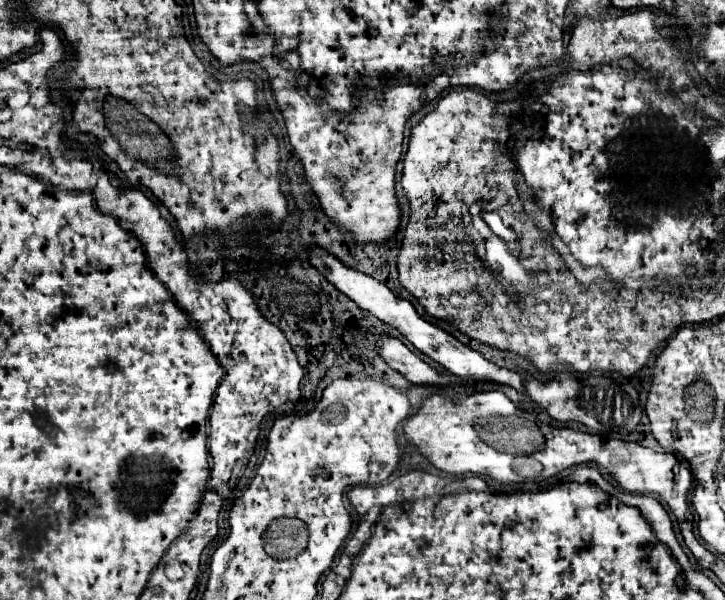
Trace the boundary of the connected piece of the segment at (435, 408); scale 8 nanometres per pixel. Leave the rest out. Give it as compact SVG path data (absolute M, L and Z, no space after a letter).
M488 392L488 394L476 394L466 400L452 402L444 396L432 396L422 402L422 408L416 416L408 418L404 424L406 438L420 448L420 452L438 468L444 472L450 472L454 476L464 474L486 474L498 482L522 482L522 478L514 472L512 462L514 456L508 452L498 452L486 442L480 440L476 432L478 420L496 420L500 416L516 416L518 409L502 392Z

